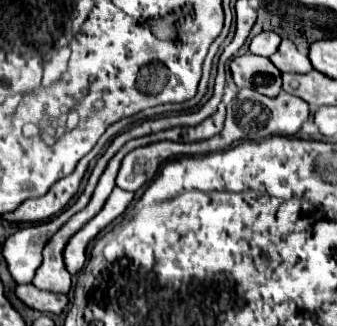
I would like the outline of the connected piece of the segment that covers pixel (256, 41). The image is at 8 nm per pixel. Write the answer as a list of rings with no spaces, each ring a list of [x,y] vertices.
[[[264,31],[250,41],[250,53],[270,57],[272,53],[276,53],[278,45],[280,45],[280,35],[276,35],[272,31]]]

